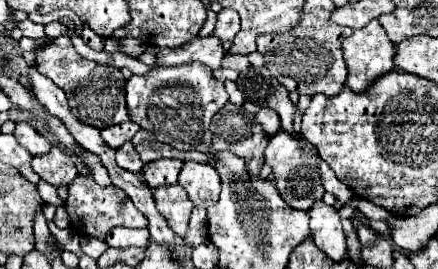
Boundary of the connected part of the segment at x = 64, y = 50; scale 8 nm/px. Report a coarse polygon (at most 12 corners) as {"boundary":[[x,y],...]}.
{"boundary":[[68,34],[36,52],[80,122],[128,120],[126,78],[74,50]]}

